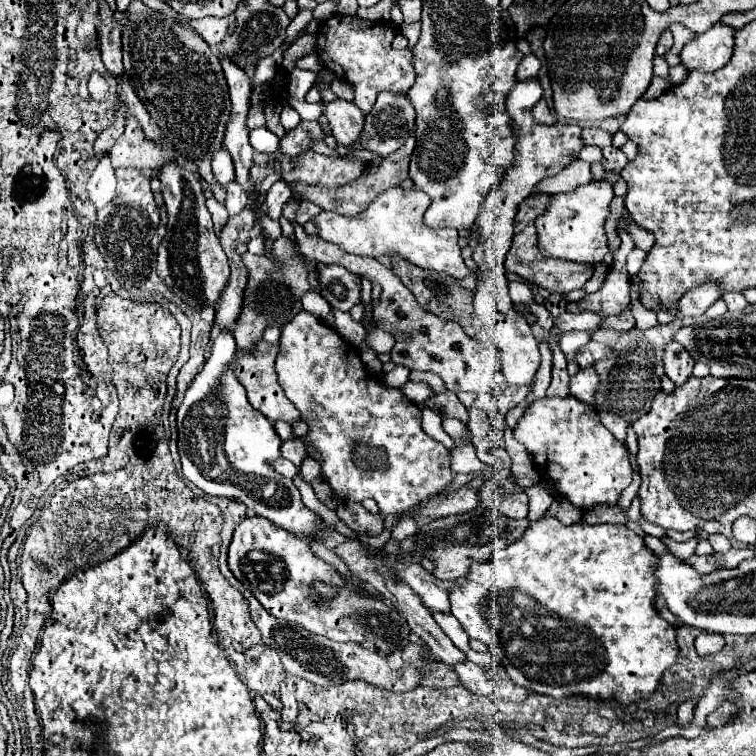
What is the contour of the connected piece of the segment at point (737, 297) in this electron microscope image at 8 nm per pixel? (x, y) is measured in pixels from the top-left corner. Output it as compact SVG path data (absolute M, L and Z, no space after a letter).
M725 293L723 301L725 301L729 311L741 311L747 305L747 301L745 301L745 297L741 293Z

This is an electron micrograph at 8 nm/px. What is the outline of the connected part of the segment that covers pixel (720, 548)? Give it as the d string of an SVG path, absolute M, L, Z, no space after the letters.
M715 533L715 535L709 535L707 539L709 539L711 547L713 547L713 549L715 549L717 553L727 553L727 551L731 549L731 543L729 543L729 539L727 539L727 537L723 537L721 533Z

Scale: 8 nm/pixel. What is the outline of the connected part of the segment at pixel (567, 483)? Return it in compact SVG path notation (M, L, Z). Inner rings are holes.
M545 397L533 401L519 419L513 435L531 453L541 475L553 479L559 491L579 509L615 505L621 491L631 483L633 471L625 445L605 429L591 405L575 397Z

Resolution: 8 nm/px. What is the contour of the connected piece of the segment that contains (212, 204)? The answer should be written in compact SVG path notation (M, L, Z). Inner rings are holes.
M214 197L206 200L206 206L212 216L214 231L219 237L223 227L226 225L229 219L229 214L225 209L225 206L218 203Z

